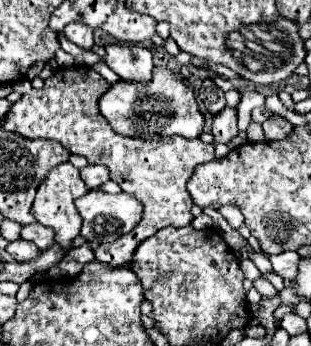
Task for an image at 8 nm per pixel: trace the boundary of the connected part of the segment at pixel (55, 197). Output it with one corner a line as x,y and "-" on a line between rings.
62,162
58,164
56,168
52,168
48,172
48,176
42,180
42,184
38,186
36,190
36,198
34,198
34,204
32,204
32,216
52,228
56,232
56,242
62,246
62,248
68,248
72,244
72,240
80,234
80,226
82,226
82,216
78,214
76,206
74,206
74,200
84,196
88,190
80,178
80,172
70,164
70,162

